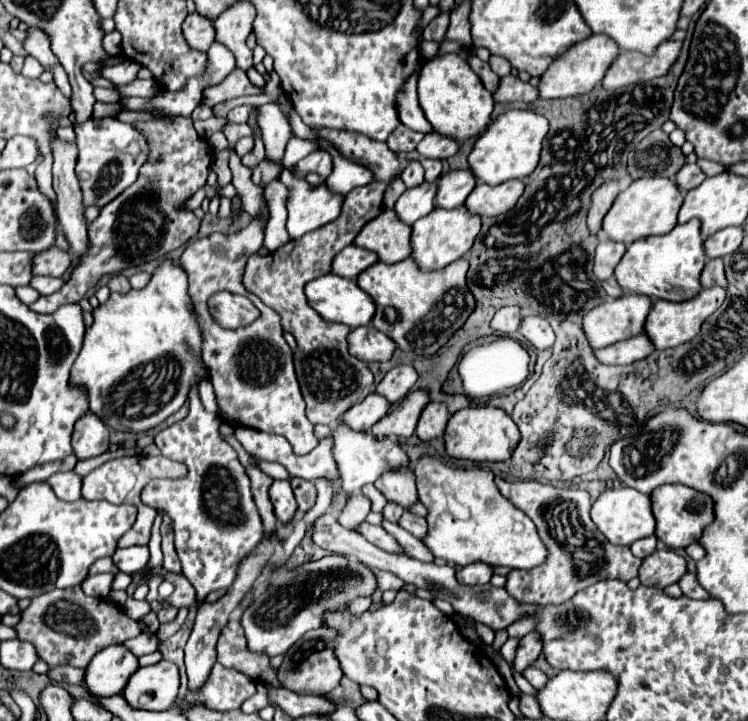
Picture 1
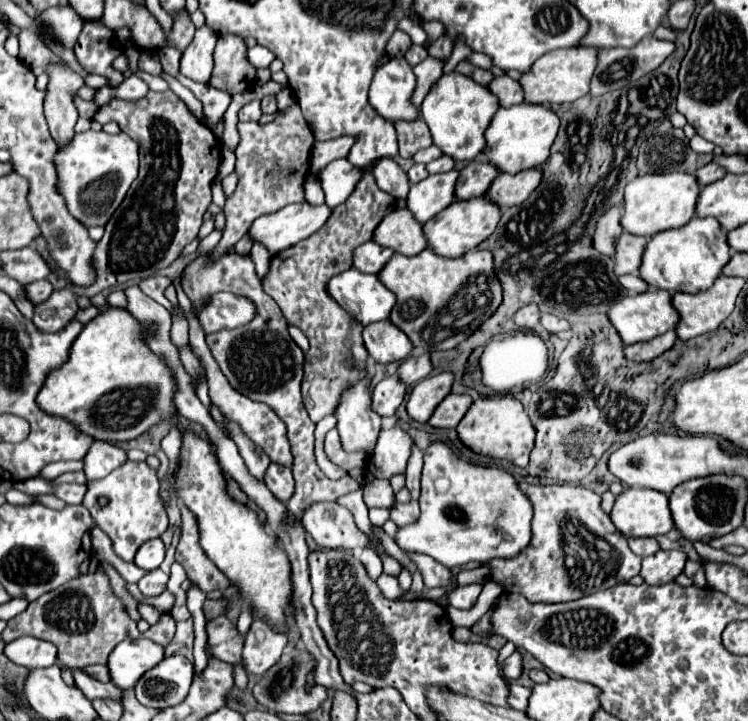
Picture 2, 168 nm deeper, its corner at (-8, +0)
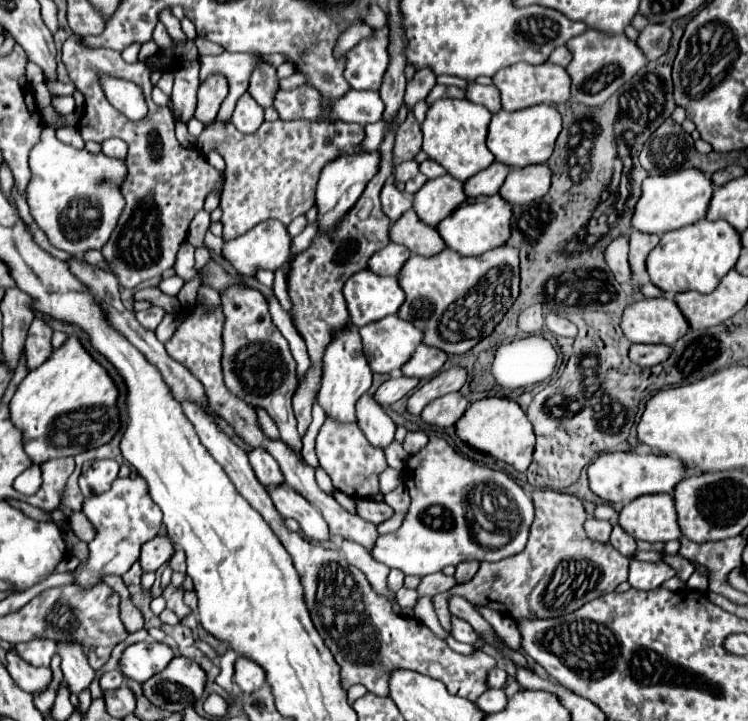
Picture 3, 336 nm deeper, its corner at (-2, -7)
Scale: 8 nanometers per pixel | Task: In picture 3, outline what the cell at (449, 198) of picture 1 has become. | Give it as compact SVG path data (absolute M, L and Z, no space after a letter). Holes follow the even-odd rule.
M491 163L487 169L479 171L471 179L465 181L465 193L467 197L477 197L477 195L495 195L501 185L505 183L511 167L505 163Z

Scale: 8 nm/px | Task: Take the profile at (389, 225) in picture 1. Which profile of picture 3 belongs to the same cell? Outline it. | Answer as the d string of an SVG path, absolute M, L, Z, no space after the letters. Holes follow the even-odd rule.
M409 209L397 223L393 223L389 237L393 243L401 243L409 247L411 253L423 257L433 257L445 249L445 241L441 239L437 229L417 219L417 213L413 209Z

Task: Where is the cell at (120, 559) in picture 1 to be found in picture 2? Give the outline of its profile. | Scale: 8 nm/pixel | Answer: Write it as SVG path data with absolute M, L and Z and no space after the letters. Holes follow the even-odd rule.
M153 538L147 540L135 554L135 564L143 570L155 570L159 568L159 564L165 558L165 546L161 542L161 538Z

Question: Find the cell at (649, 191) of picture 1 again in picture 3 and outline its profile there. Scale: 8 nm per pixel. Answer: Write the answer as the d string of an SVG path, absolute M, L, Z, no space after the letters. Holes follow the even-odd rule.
M695 167L681 169L681 171L675 171L669 175L647 177L643 181L643 195L635 207L631 225L633 225L633 229L645 231L645 233L655 233L655 235L663 235L667 231L675 231L685 225L693 225L693 223L705 219L711 197L713 197L711 179Z

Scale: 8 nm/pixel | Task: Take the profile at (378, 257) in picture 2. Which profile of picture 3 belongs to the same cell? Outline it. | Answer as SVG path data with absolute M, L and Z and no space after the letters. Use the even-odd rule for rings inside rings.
M389 243L389 247L383 247L381 251L377 251L373 255L373 259L369 261L369 269L377 271L379 275L399 275L401 267L409 259L409 255L411 255L411 251L407 247Z

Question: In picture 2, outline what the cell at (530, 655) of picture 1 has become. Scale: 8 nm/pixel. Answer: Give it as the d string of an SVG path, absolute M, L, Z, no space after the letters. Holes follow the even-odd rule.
M513 652L505 662L503 662L503 672L505 672L505 676L509 678L509 680L517 680L519 676L521 676L521 672L523 672L523 656L521 656L521 652Z

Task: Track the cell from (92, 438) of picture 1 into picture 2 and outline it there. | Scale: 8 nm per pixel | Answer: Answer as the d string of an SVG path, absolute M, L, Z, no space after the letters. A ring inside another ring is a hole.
M93 440L93 444L91 444L83 462L85 462L83 470L85 470L87 480L95 480L95 478L105 478L115 468L125 464L127 454L125 454L125 450L117 448L113 442Z

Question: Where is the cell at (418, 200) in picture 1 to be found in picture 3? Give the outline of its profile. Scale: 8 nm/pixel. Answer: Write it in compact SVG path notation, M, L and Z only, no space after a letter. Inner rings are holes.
M443 175L433 181L427 181L415 193L413 209L417 211L421 221L435 227L465 201L467 195L463 191L463 183L453 179L451 175Z

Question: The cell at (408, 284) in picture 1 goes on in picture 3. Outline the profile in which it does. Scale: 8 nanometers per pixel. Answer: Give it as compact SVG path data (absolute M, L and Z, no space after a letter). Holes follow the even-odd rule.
M503 245L493 251L487 251L479 257L465 257L457 255L451 249L443 249L433 257L411 255L405 267L399 273L401 289L405 291L407 299L401 305L401 319L409 319L417 323L421 331L425 331L423 343L431 347L439 347L445 353L467 353L473 349L481 339L489 337L493 329L499 325L503 315L511 309L519 295L519 253L515 247Z

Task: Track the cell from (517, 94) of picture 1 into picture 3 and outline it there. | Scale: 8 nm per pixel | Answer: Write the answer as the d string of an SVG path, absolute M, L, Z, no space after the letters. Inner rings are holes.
M469 83L467 91L465 91L465 97L473 103L479 103L483 107L487 107L491 113L499 113L501 111L501 99L499 99L499 91L489 85L477 85L477 83Z

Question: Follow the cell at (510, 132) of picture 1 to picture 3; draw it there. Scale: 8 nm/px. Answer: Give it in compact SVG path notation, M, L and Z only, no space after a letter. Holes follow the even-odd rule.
M533 105L527 109L519 109L519 111L499 111L493 115L491 123L489 123L489 135L487 135L487 147L489 151L495 155L497 161L501 163L509 163L511 167L527 167L533 163L545 163L555 147L555 139L561 131L561 115L553 105Z

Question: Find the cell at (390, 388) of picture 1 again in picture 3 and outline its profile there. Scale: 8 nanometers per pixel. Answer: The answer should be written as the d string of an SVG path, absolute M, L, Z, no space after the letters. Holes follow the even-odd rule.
M421 343L417 351L413 353L413 357L409 359L409 363L405 363L401 371L403 375L409 375L409 377L427 379L427 377L433 377L445 365L445 361L447 361L445 351L437 347L427 347L425 343Z

